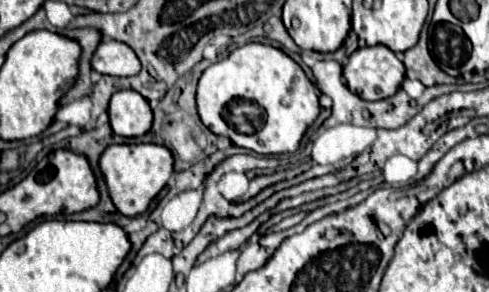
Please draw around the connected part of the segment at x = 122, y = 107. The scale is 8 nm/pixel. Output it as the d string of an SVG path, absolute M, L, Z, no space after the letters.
M120 90L110 98L110 124L120 136L142 136L152 128L152 110L136 90Z

